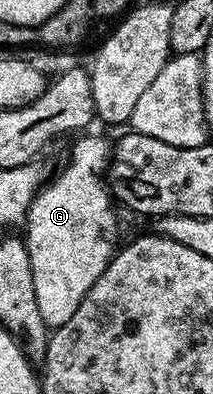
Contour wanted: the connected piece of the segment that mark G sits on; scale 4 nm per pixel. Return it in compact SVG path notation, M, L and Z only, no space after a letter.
M90 133L73 139L74 147L70 150L66 167L43 185L26 213L24 241L28 260L32 260L36 305L50 328L72 320L72 312L80 308L80 300L88 296L92 284L100 280L104 268L108 268L116 253L113 242L118 230L118 214L114 211L116 202L103 175L102 178L98 175L98 170L107 169L112 146L100 135Z

